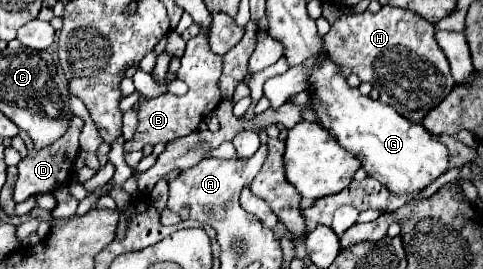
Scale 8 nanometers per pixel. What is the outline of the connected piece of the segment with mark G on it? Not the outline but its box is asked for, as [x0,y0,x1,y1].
[310,56,448,198]

